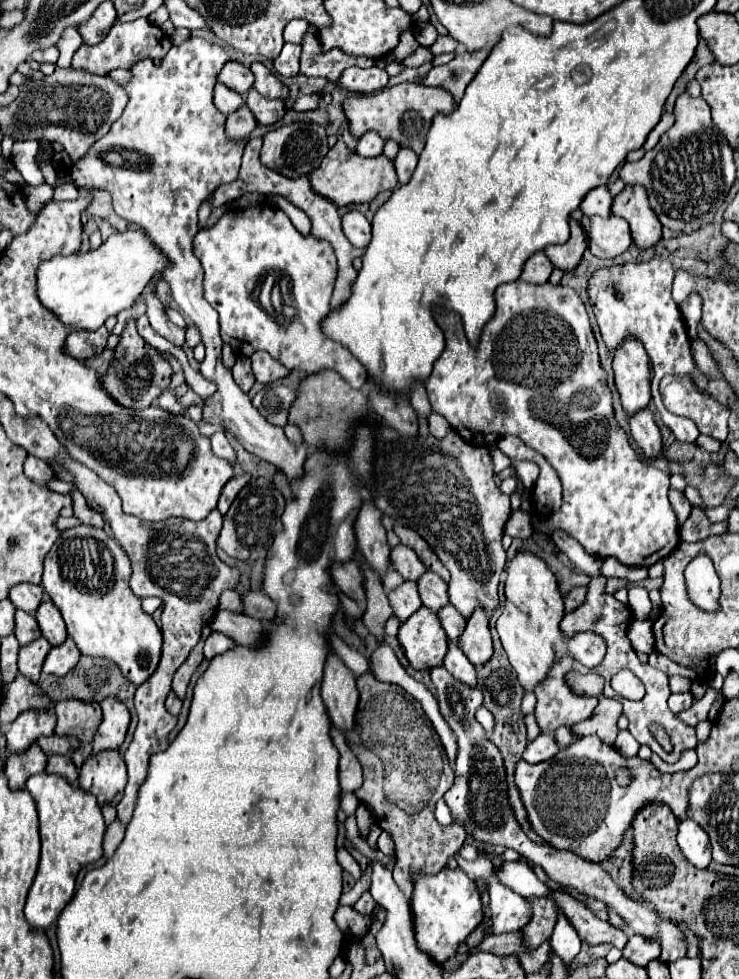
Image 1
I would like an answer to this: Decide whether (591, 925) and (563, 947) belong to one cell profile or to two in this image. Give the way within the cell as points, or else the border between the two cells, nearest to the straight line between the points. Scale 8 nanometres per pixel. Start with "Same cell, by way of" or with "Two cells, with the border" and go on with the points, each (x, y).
Two cells, with the border (555, 904), (562, 908), (563, 914), (570, 920), (574, 929), (578, 932), (582, 943)

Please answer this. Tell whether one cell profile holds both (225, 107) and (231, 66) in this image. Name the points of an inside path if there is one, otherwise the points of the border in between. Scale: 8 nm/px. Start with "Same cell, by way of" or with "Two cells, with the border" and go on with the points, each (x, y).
Two cells, with the border (217, 82), (223, 83), (224, 85), (226, 85), (226, 87), (232, 89), (232, 91), (235, 91), (236, 93), (245, 96)

